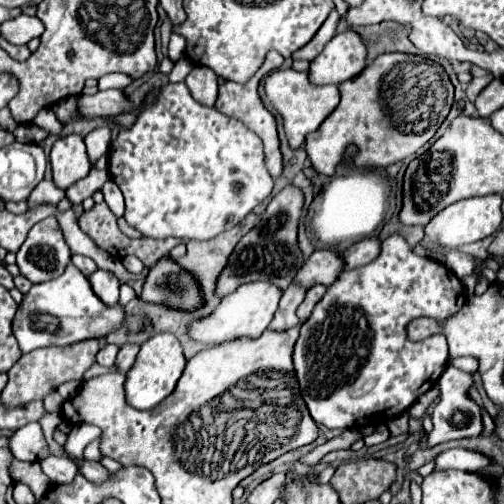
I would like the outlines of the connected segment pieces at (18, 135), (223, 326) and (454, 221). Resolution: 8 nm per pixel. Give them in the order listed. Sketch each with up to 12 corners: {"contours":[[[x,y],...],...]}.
{"contours":[[[35,123],[17,125],[17,143],[43,143],[49,131]],[[267,281],[223,297],[189,335],[205,345],[261,335],[281,289]],[[501,195],[445,207],[425,235],[461,247],[493,235],[503,221]]]}

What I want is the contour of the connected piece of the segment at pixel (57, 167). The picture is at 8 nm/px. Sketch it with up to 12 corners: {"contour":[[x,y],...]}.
{"contour":[[81,135],[59,137],[49,153],[53,181],[67,189],[91,163]]}

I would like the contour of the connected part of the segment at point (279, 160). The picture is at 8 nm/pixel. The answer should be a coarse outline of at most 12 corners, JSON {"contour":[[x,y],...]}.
{"contour":[[277,51],[241,87],[219,85],[221,113],[243,121],[265,145],[273,179],[283,171],[277,121],[259,97],[259,83],[283,63]]}

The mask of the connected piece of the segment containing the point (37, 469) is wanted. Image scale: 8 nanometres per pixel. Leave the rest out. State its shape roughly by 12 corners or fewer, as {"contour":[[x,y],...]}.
{"contour":[[14,459],[11,477],[29,485],[37,499],[45,495],[49,479],[38,461]]}

